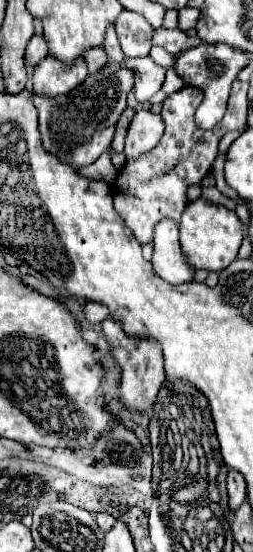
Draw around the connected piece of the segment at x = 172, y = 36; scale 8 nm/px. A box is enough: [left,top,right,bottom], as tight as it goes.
[152,29,200,55]

